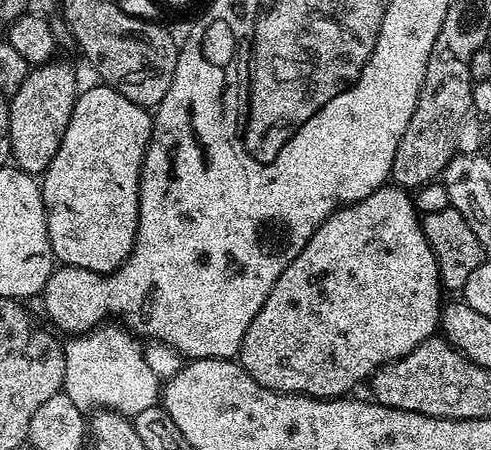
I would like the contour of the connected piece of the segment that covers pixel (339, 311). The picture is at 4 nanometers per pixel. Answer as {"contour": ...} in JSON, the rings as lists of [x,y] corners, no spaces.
{"contour":[[[386,184],[380,186],[375,192],[371,192],[371,196],[353,202],[350,206],[338,208],[330,218],[319,224],[311,240],[307,240],[303,252],[299,252],[299,256],[295,256],[295,260],[291,260],[287,268],[283,268],[263,308],[259,308],[255,320],[251,320],[251,328],[247,328],[247,336],[243,336],[239,361],[241,367],[256,382],[277,390],[281,394],[306,394],[309,398],[339,398],[356,391],[353,389],[364,378],[365,381],[372,379],[373,373],[379,367],[407,356],[407,352],[419,348],[419,344],[423,344],[438,333],[443,309],[443,301],[441,302],[443,287],[439,276],[439,264],[435,260],[435,252],[431,252],[431,244],[427,244],[427,236],[421,227],[421,218],[409,196],[411,194],[408,189],[402,189],[396,184]]]}

